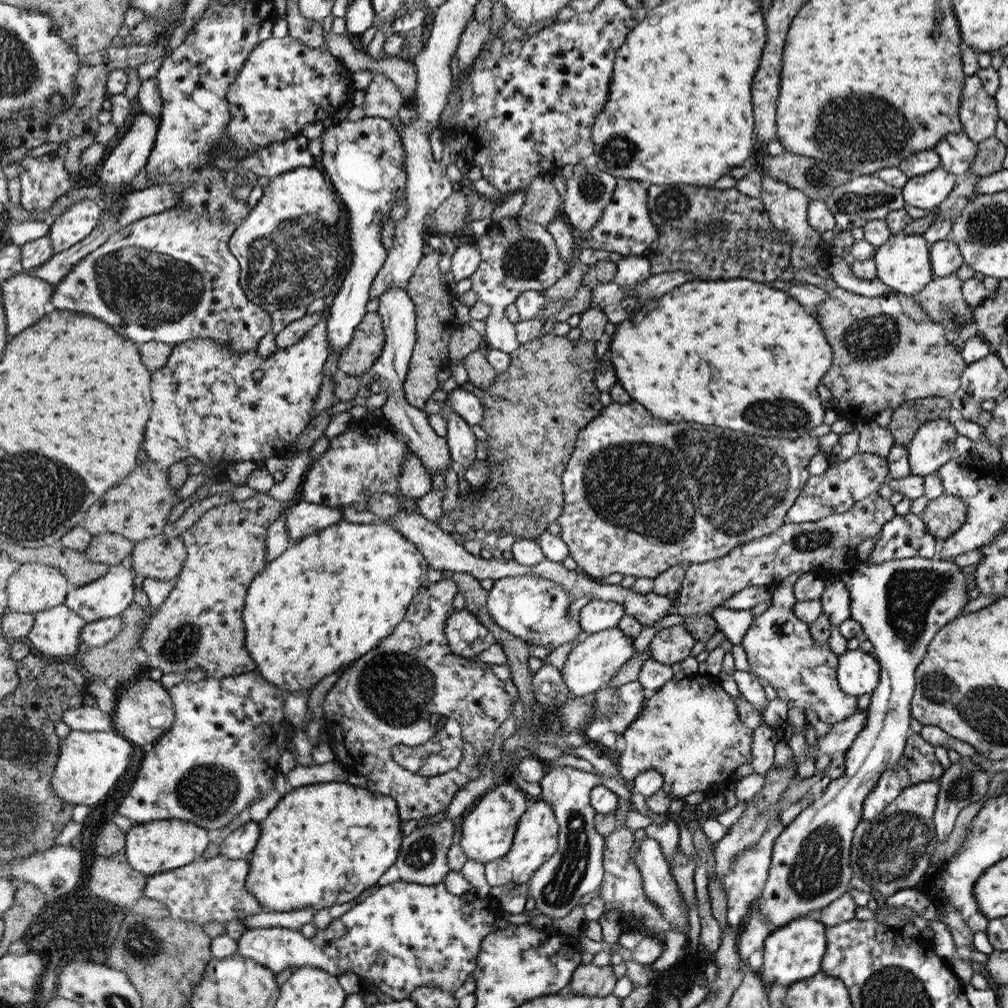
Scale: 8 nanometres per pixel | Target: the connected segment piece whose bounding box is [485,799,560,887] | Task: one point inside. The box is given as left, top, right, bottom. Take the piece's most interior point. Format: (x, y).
(537, 838)

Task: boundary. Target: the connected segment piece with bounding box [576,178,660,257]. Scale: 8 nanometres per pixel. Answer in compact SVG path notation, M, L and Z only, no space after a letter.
M628 178L624 186L614 190L613 198L605 209L603 218L596 226L593 226L587 234L576 234L585 240L588 248L606 250L606 252L618 252L622 257L632 255L643 255L649 250L649 246L659 235L647 207L648 186L640 181Z

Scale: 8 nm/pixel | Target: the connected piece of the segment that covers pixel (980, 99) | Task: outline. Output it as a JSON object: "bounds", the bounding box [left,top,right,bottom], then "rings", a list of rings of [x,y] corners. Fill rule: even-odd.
{"bounds":[958,74,1000,143],"rings":[[[976,74],[965,78],[958,116],[963,132],[972,142],[979,143],[994,135],[1000,119],[997,104],[995,98],[984,90]]]}

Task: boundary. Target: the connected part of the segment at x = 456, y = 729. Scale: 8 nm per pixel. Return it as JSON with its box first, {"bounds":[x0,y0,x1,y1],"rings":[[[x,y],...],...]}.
{"bounds":[394,719,462,777],"rings":[[[449,719],[439,721],[438,731],[425,743],[395,746],[394,759],[406,770],[431,777],[452,772],[459,766],[462,753],[461,726],[454,719]]]}

